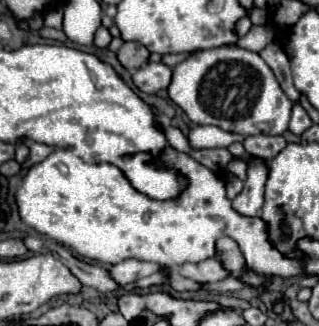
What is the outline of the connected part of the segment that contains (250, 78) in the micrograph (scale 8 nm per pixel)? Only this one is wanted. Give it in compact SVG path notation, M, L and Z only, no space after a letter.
M221 46L189 54L173 68L167 94L195 124L213 124L241 136L283 134L289 128L293 102L281 90L267 62L257 52L239 46Z

